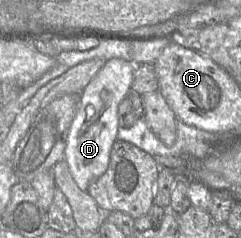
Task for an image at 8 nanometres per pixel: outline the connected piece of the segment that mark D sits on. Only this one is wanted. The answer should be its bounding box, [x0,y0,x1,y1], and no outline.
[63,60,135,191]

